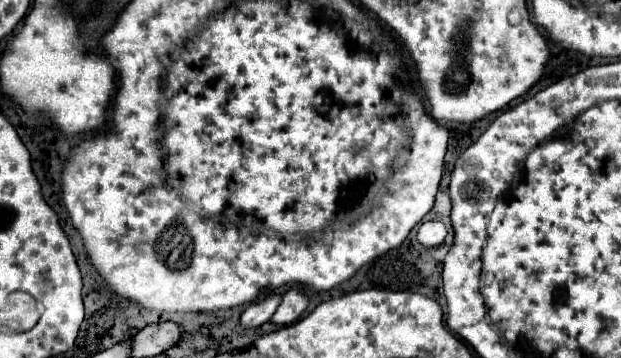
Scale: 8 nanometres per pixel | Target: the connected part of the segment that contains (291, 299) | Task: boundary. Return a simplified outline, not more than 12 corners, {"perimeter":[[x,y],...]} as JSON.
{"perimeter":[[290,288],[272,316],[274,324],[294,324],[308,308],[302,288]]}

